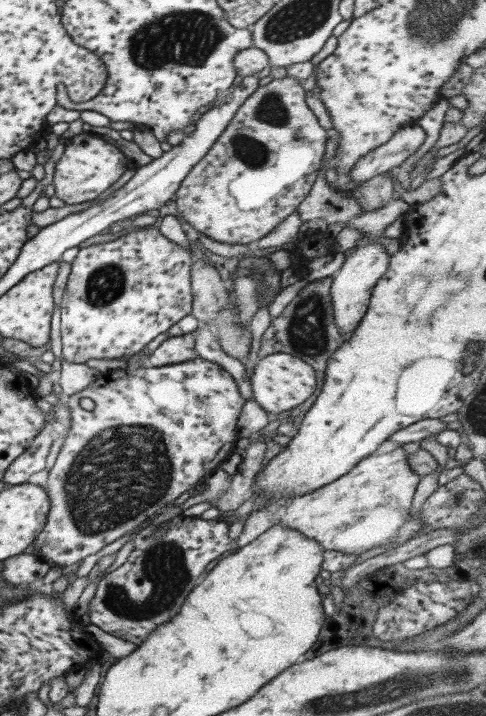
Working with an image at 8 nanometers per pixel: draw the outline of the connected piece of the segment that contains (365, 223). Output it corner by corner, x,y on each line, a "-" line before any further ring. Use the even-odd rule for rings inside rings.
395,196
394,200
378,210
363,211
363,214
355,216
353,220
347,222
346,227
357,228
363,233
371,235
374,242
381,242
388,254
396,252
400,248
398,238
387,238
384,236
384,229
388,228
397,218
404,217
409,212
411,206
402,200
399,196

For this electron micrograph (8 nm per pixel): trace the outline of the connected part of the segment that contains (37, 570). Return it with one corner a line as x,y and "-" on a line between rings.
25,553
7,558
2,561
2,564
4,565
4,570
1,572
2,578
10,585
16,586
44,578
51,568
51,564
38,556
34,556
34,554
26,556

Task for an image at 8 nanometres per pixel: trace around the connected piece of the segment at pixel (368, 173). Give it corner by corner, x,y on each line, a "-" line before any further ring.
418,124
400,128
388,142
358,159
348,177
352,182
367,181
401,166
424,144
426,137
426,131

